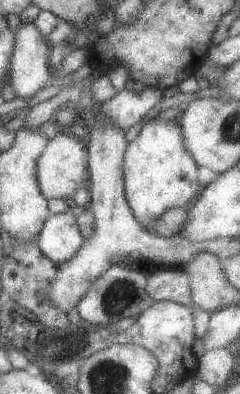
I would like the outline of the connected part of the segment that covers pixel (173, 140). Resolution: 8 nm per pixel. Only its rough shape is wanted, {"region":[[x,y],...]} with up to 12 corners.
{"region":[[175,120],[127,146],[127,204],[145,231],[201,186]]}

